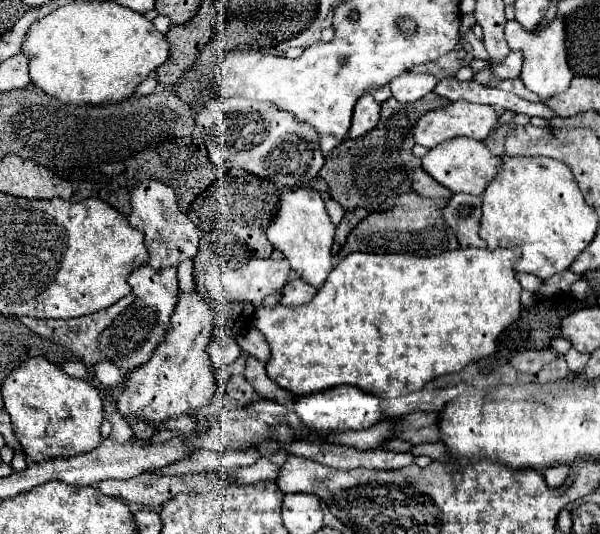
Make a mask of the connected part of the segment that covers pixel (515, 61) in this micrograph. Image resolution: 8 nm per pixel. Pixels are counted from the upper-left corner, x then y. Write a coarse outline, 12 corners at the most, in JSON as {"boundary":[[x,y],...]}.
{"boundary":[[511,52],[505,62],[491,64],[497,82],[519,78],[523,54]]}

